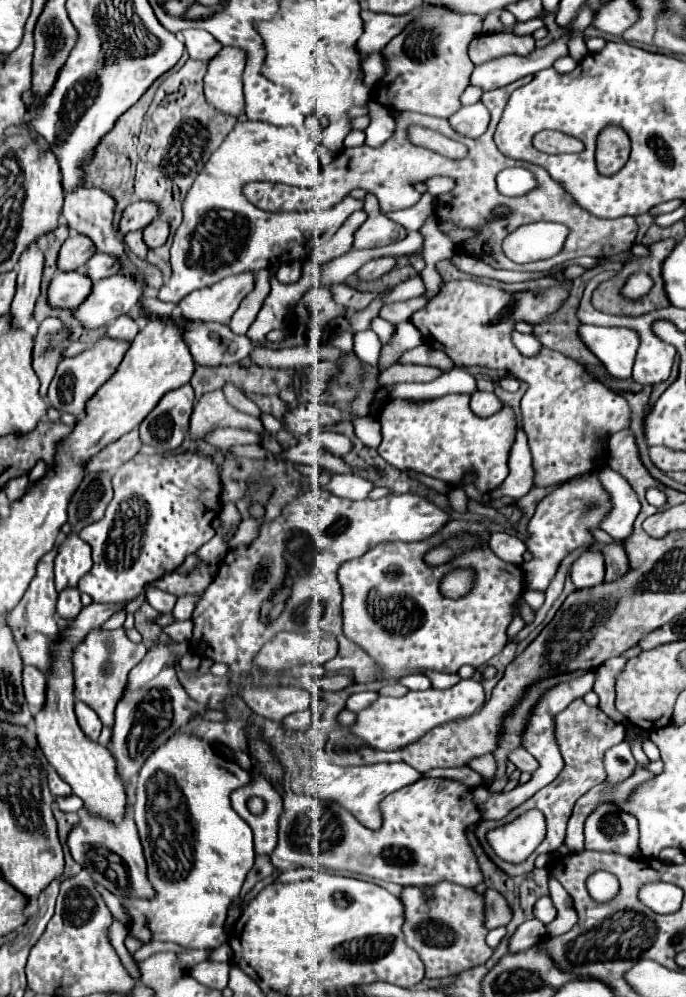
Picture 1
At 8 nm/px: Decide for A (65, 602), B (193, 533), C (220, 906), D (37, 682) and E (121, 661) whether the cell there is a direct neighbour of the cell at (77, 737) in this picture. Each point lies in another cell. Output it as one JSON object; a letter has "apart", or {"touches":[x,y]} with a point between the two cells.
{"A":{"touches":[75,617]},"B":{"touches":[110,602]},"C":{"touches":[135,790]},"D":{"touches":[45,696]},"E":{"touches":[72,662]}}

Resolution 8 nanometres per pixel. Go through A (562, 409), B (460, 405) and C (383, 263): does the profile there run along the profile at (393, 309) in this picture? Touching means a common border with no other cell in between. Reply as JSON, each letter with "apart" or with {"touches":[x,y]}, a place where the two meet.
{"A":{"touches":[417,311]},"B":"apart","C":"apart"}

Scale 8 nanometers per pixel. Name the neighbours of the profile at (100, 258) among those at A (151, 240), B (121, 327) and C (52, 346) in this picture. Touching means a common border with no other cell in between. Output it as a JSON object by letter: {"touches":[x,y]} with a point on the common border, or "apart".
{"A":"apart","B":"apart","C":"apart"}

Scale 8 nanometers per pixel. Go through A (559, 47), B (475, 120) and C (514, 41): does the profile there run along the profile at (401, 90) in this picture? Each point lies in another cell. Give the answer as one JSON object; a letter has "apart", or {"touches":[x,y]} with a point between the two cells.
{"A":{"touches":[470,75]},"B":{"touches":[454,112]},"C":{"touches":[467,49]}}

